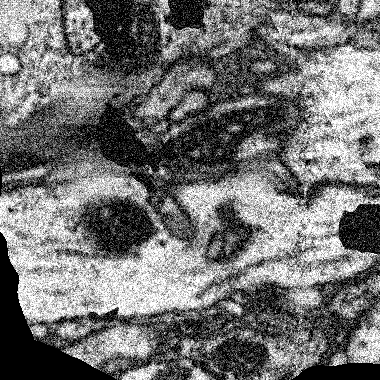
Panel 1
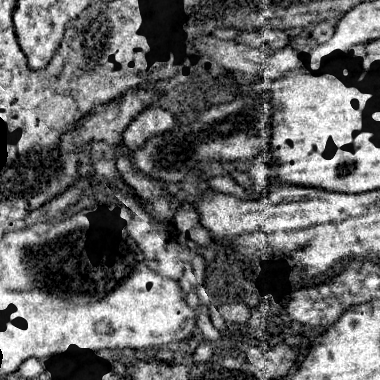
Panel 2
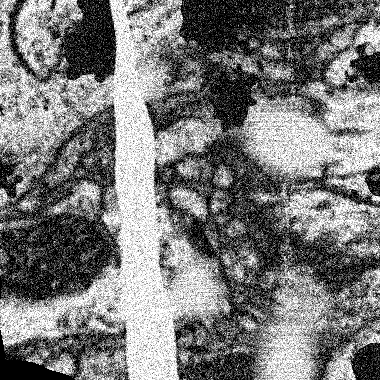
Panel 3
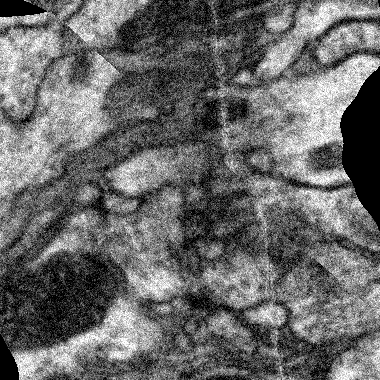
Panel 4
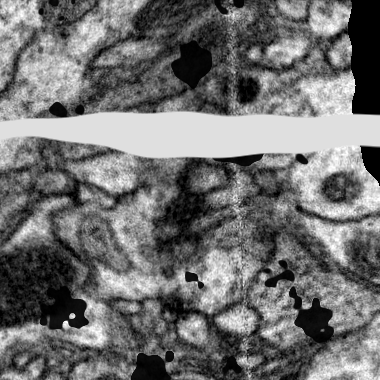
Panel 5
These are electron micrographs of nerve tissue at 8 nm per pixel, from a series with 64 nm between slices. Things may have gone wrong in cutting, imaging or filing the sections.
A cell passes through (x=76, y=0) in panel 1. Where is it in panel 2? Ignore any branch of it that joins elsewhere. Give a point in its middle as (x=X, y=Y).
(x=43, y=11)

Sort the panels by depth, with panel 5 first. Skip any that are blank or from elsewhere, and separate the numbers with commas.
5, 4, 3, 2, 1

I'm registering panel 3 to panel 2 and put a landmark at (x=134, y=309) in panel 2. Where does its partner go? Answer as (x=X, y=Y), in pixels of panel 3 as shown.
(x=104, y=300)

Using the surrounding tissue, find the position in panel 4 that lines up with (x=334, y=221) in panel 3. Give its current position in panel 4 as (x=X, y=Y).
(x=278, y=208)

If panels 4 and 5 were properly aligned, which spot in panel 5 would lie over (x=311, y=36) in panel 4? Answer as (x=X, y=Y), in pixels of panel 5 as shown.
(x=324, y=36)

